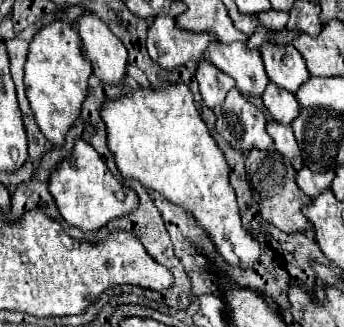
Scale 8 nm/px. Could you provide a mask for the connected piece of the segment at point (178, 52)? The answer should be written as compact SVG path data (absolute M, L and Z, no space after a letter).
M155 16L147 34L149 56L165 70L183 66L189 60L199 62L211 42L215 42L211 32L183 32L171 16Z

